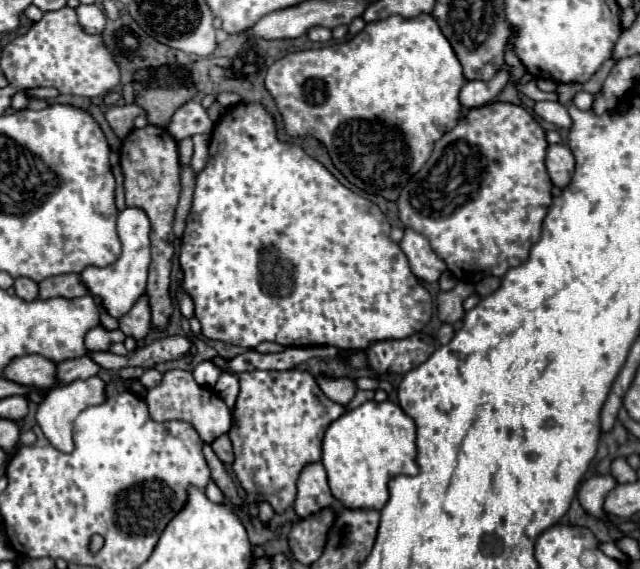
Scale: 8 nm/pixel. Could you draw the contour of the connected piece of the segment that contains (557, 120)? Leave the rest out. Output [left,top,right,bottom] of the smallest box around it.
[533,102,573,128]

